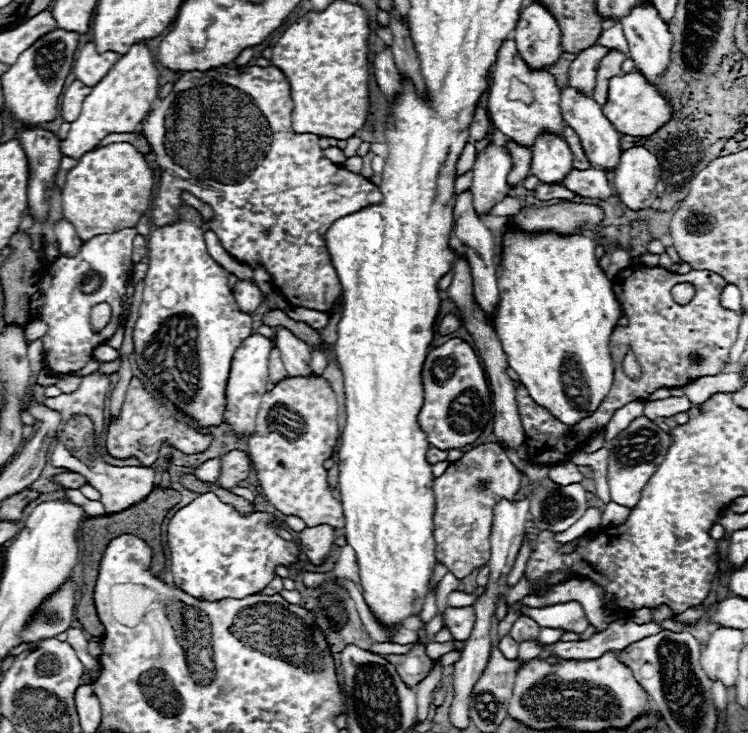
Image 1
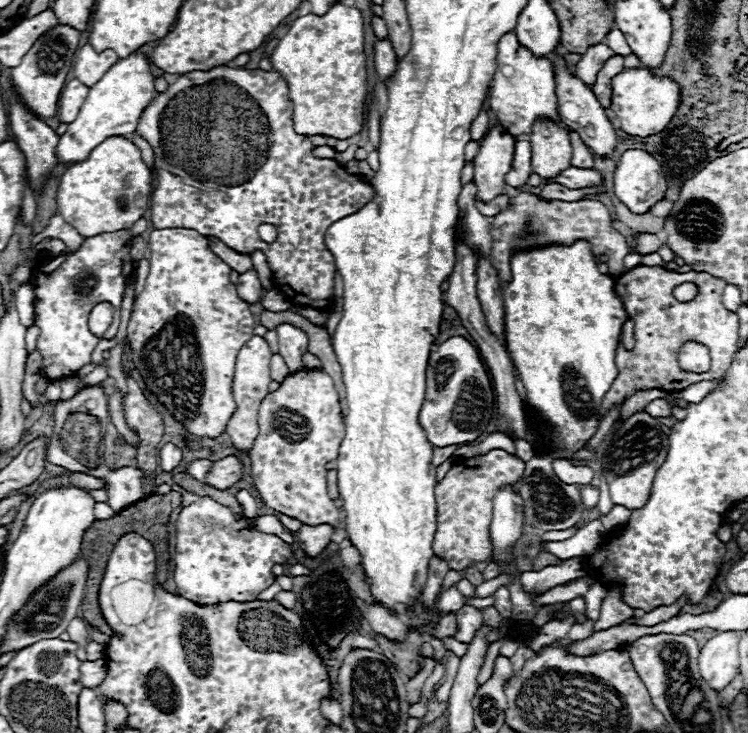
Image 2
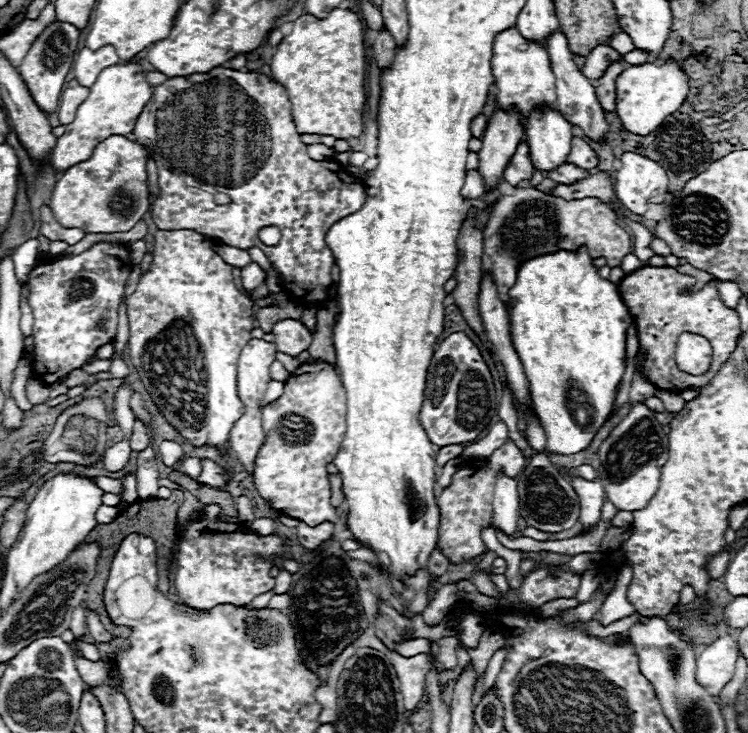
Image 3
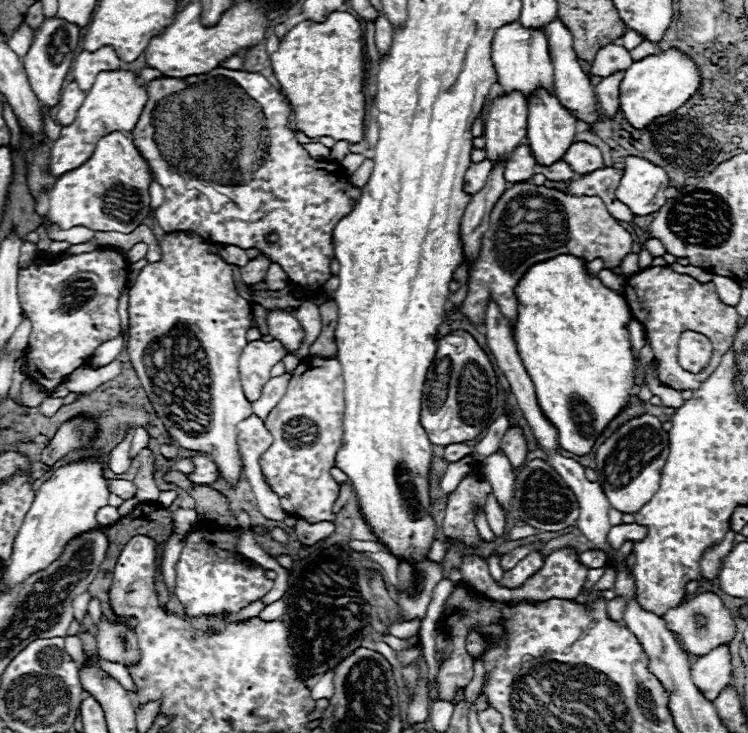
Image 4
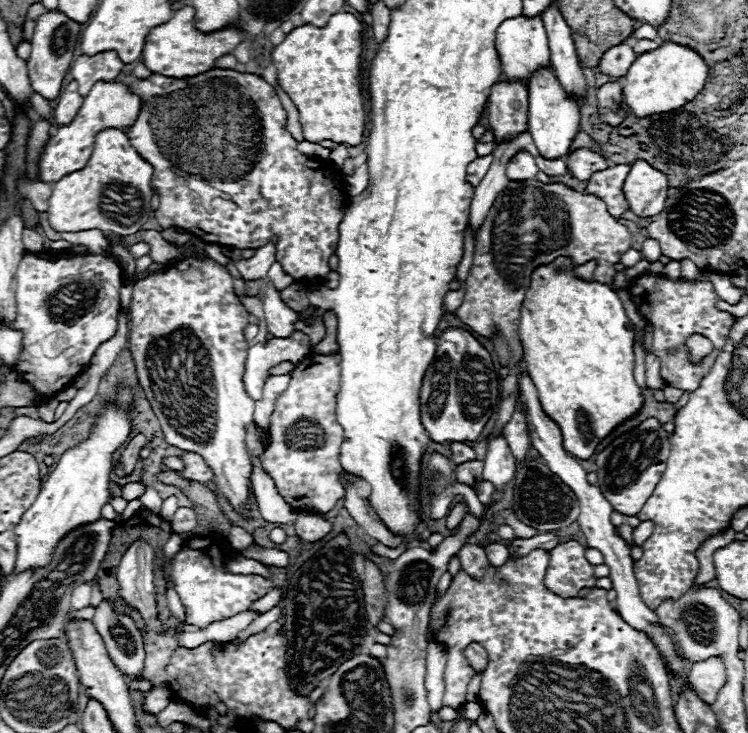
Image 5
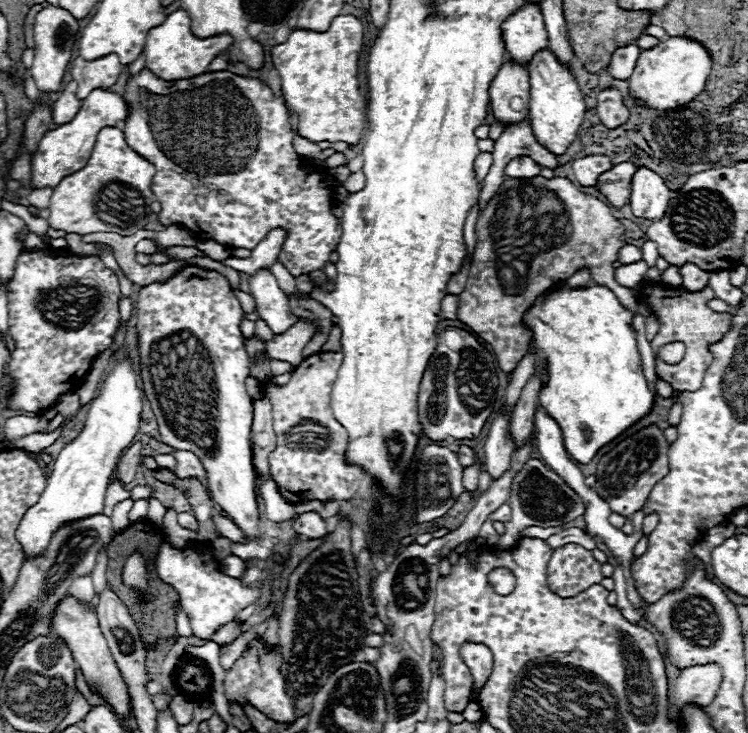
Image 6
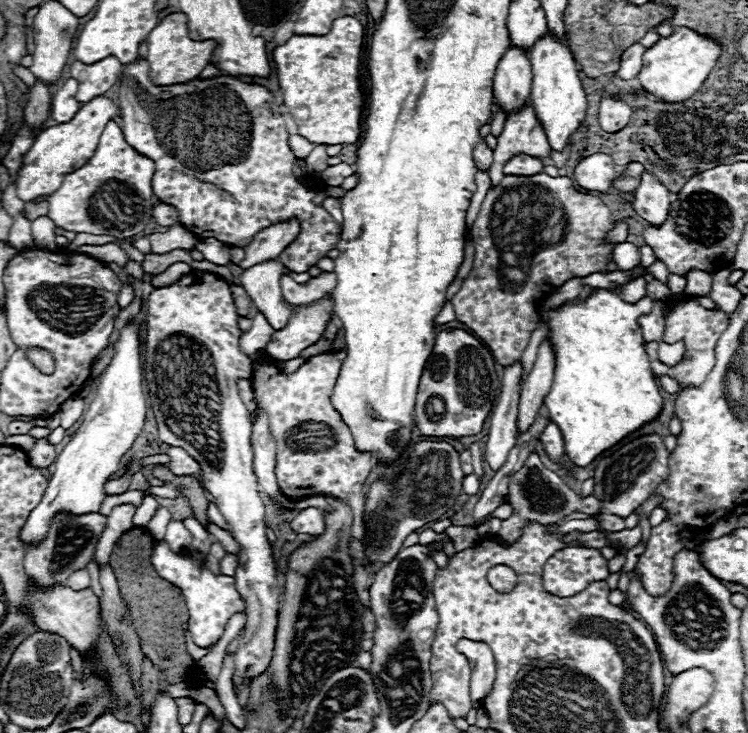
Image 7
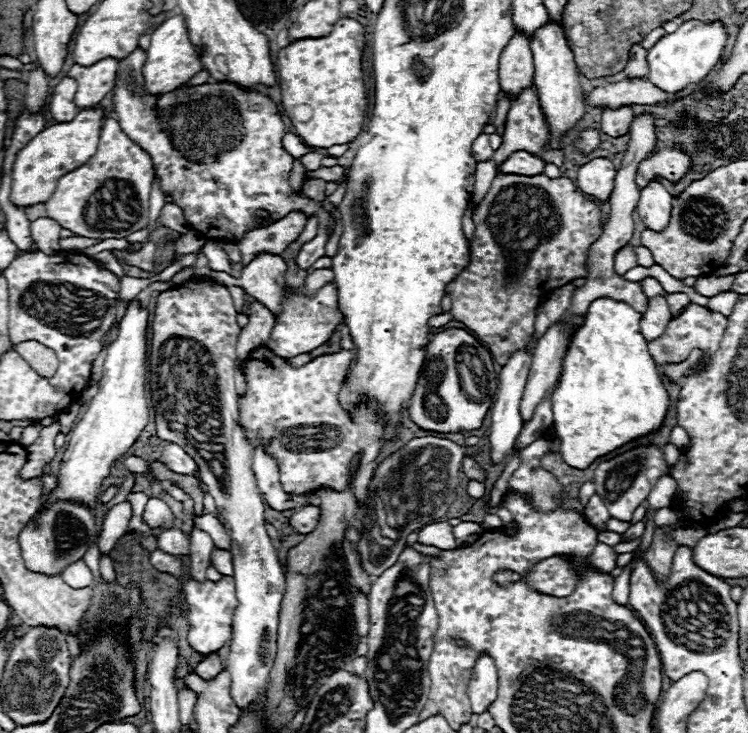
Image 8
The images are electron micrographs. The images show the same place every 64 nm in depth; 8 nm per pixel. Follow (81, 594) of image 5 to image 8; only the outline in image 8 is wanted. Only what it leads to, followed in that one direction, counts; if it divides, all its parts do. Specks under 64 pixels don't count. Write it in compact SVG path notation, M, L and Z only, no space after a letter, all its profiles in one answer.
M76 560L74 564L70 564L70 566L62 572L62 578L64 578L66 584L70 584L72 588L86 588L86 586L92 586L92 582L94 582L92 572L90 572L90 568L84 564L84 560Z

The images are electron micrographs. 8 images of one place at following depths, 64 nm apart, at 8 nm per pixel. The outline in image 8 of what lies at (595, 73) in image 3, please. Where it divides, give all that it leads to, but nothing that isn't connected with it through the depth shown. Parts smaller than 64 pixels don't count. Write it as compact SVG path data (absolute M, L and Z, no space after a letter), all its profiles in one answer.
M636 44L630 50L630 60L628 66L624 68L626 76L646 76L648 74L648 60L646 60L648 50L644 50L640 44Z

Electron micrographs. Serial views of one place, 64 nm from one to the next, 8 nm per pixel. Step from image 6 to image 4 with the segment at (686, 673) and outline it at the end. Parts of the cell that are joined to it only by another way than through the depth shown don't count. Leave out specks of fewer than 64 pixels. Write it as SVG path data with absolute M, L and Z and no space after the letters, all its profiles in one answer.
M726 646L716 648L714 652L696 658L692 664L692 680L698 686L698 690L708 698L714 700L726 684L732 682L732 654Z

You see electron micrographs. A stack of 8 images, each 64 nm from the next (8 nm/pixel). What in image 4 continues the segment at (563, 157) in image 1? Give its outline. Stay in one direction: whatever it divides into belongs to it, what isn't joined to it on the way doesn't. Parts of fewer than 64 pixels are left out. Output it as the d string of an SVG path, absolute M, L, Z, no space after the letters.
M536 90L530 96L530 106L528 106L528 144L534 152L534 158L538 164L554 164L562 160L566 150L572 146L574 136L576 136L576 122L578 118L560 104L556 98L556 92L548 90Z

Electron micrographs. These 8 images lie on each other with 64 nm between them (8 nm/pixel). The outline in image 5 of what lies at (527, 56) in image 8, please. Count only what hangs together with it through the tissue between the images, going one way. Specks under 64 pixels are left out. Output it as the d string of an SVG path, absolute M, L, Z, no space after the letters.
M502 76L490 90L488 120L496 134L494 144L524 132L528 128L528 86L522 80L510 82Z

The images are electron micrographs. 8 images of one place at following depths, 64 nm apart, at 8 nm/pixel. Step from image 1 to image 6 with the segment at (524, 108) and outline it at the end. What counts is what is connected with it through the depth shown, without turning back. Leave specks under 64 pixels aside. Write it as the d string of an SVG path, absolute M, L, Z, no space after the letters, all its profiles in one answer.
M524 2L524 6L510 14L502 24L504 44L510 58L530 64L532 56L548 46L548 32L538 4Z

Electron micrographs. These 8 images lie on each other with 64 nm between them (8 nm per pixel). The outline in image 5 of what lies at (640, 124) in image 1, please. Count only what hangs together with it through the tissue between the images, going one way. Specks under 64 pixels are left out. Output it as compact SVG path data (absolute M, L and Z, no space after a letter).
M664 42L656 50L644 52L636 58L628 74L624 76L622 94L626 104L632 108L636 116L652 116L660 112L670 112L694 100L704 88L706 78L708 78L708 64L696 50L676 42Z

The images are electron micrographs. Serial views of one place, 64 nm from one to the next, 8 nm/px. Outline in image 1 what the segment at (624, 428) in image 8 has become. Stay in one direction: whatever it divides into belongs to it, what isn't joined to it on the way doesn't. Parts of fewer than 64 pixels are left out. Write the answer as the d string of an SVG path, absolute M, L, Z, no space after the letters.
M510 230L504 236L504 252L498 264L500 304L494 318L494 330L508 356L508 364L518 374L530 398L566 426L574 426L582 418L588 418L606 398L614 380L610 336L624 312L612 292L610 278L598 266L594 248L594 240L582 234L528 236Z

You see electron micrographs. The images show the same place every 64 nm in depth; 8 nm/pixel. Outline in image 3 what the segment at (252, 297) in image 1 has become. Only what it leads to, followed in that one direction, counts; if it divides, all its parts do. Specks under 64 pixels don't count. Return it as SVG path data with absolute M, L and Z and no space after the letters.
M250 262L248 266L242 268L242 286L252 292L256 286L260 286L264 282L264 270L256 264L256 262Z

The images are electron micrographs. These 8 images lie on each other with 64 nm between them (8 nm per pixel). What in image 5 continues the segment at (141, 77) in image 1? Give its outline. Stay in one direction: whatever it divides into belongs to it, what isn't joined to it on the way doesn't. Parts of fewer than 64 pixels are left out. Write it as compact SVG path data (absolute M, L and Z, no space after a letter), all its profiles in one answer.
M110 82L110 84L94 84L94 88L90 90L90 94L84 98L76 118L58 128L56 134L50 136L50 140L46 142L42 154L40 154L40 162L38 162L38 180L40 182L58 182L62 176L84 168L90 152L94 150L94 138L102 128L128 128L134 124L136 116L140 112L140 100L138 96L130 94L130 90L124 84L118 82Z

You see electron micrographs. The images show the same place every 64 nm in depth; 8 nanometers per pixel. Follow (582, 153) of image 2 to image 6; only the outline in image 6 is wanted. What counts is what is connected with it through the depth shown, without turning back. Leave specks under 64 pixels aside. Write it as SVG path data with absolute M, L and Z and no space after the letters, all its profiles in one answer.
M590 154L590 156L584 156L572 164L574 176L582 186L596 186L598 176L608 172L612 166L614 164L604 154Z

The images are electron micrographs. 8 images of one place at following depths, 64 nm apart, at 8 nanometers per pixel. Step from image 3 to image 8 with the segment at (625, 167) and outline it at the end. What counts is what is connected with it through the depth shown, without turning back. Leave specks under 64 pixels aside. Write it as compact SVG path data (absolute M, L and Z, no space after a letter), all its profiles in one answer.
M650 182L646 188L640 190L636 214L646 228L662 232L672 216L672 196L660 182Z

